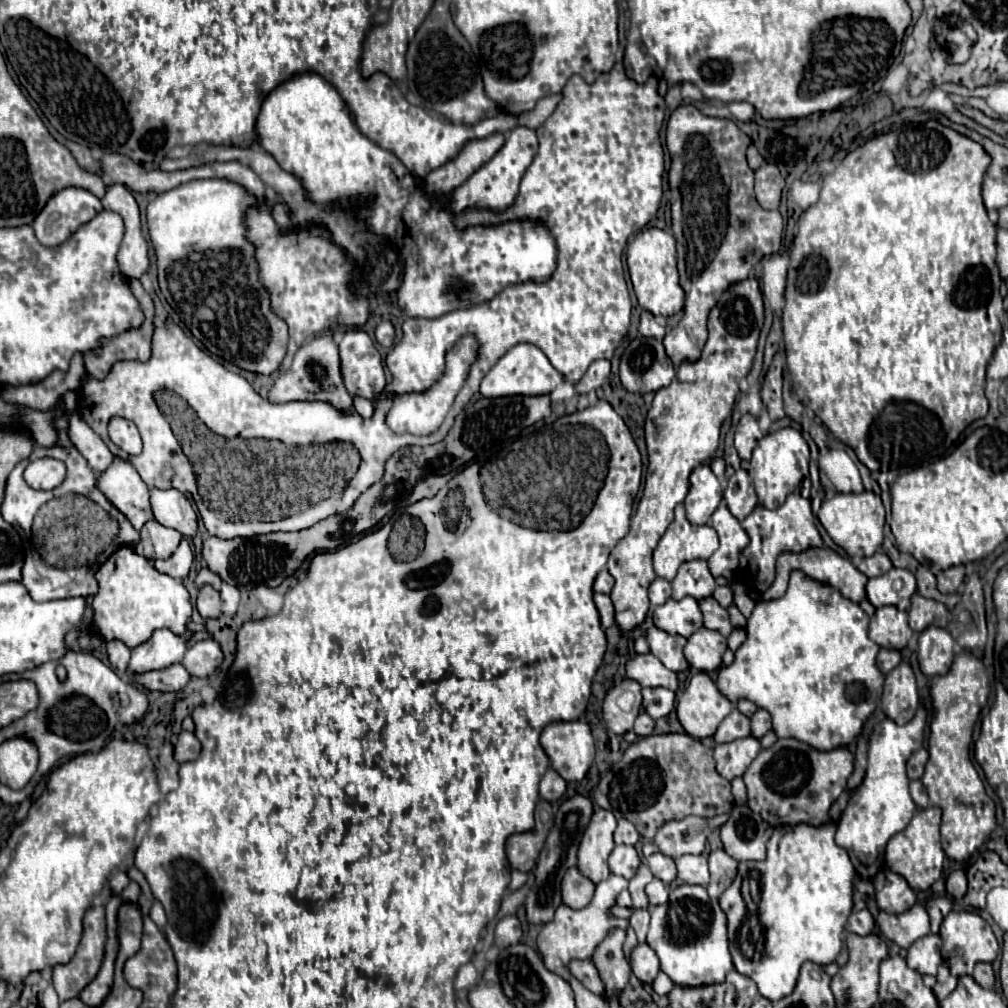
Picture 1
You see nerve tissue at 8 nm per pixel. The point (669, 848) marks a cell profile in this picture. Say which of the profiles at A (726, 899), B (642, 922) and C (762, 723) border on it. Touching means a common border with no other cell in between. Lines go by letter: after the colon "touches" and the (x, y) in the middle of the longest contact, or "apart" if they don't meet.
A: apart
B: apart
C: apart

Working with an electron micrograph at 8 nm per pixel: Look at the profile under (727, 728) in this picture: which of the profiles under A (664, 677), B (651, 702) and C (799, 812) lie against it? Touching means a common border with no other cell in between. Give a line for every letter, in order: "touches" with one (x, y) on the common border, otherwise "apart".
A: apart
B: apart
C: apart

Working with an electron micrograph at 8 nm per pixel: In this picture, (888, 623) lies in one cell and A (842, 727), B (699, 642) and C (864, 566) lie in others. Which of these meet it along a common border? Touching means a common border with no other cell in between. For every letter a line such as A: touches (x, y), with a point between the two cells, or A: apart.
A: touches (870, 637)
B: apart
C: apart

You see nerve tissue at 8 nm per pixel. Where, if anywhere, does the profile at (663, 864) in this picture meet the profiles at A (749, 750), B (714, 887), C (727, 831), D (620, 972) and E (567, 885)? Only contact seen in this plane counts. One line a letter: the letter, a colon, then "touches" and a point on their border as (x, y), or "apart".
A: apart
B: apart
C: apart
D: apart
E: apart

